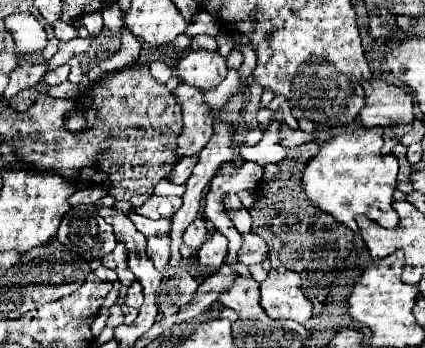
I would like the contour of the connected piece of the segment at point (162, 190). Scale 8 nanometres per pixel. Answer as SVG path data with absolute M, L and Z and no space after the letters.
M163 179L155 186L153 194L157 196L182 197L185 189L185 184L178 186L167 181L167 179Z

